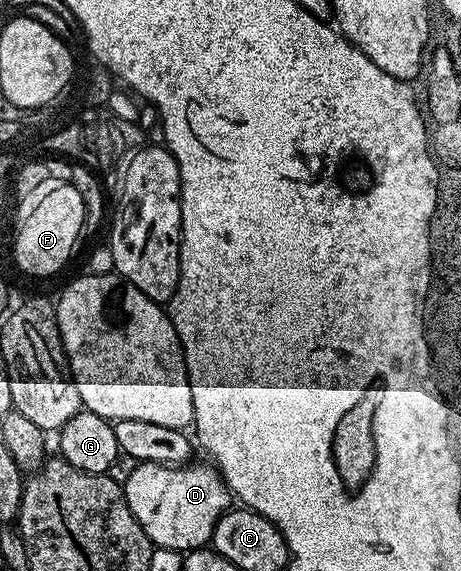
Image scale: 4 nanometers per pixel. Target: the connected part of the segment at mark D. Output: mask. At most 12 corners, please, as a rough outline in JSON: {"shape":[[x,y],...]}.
{"shape":[[138,463],[123,487],[149,541],[204,548],[231,508],[212,463]]}

